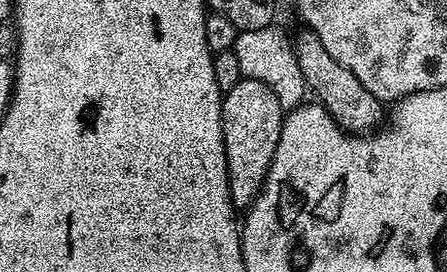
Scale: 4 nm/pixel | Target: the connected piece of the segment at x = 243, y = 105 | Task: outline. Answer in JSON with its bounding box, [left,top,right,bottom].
[221,77,285,210]

